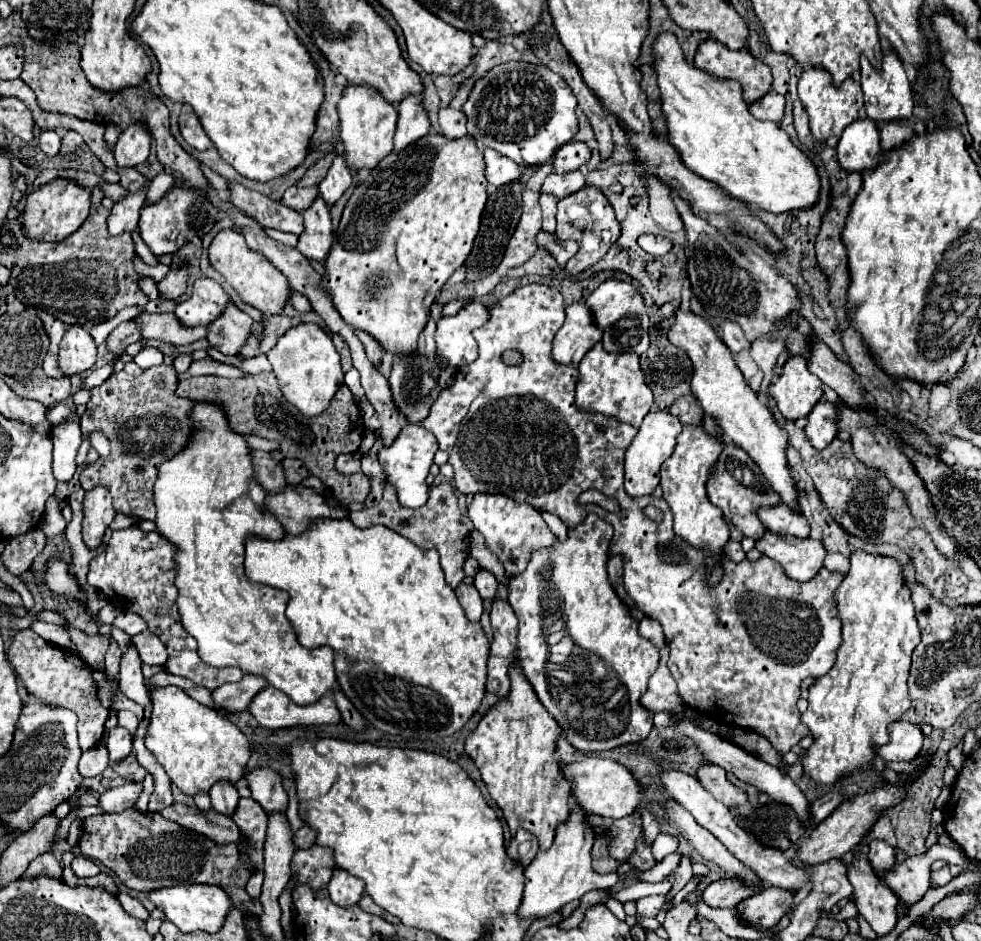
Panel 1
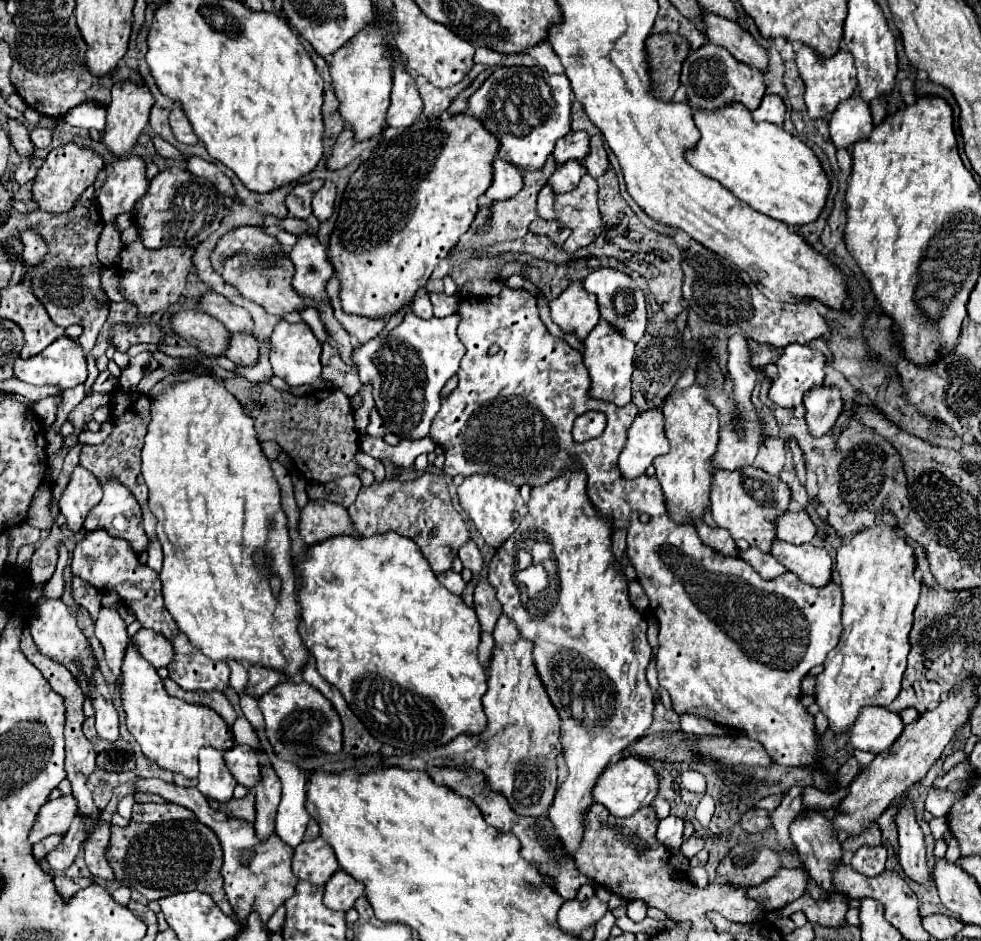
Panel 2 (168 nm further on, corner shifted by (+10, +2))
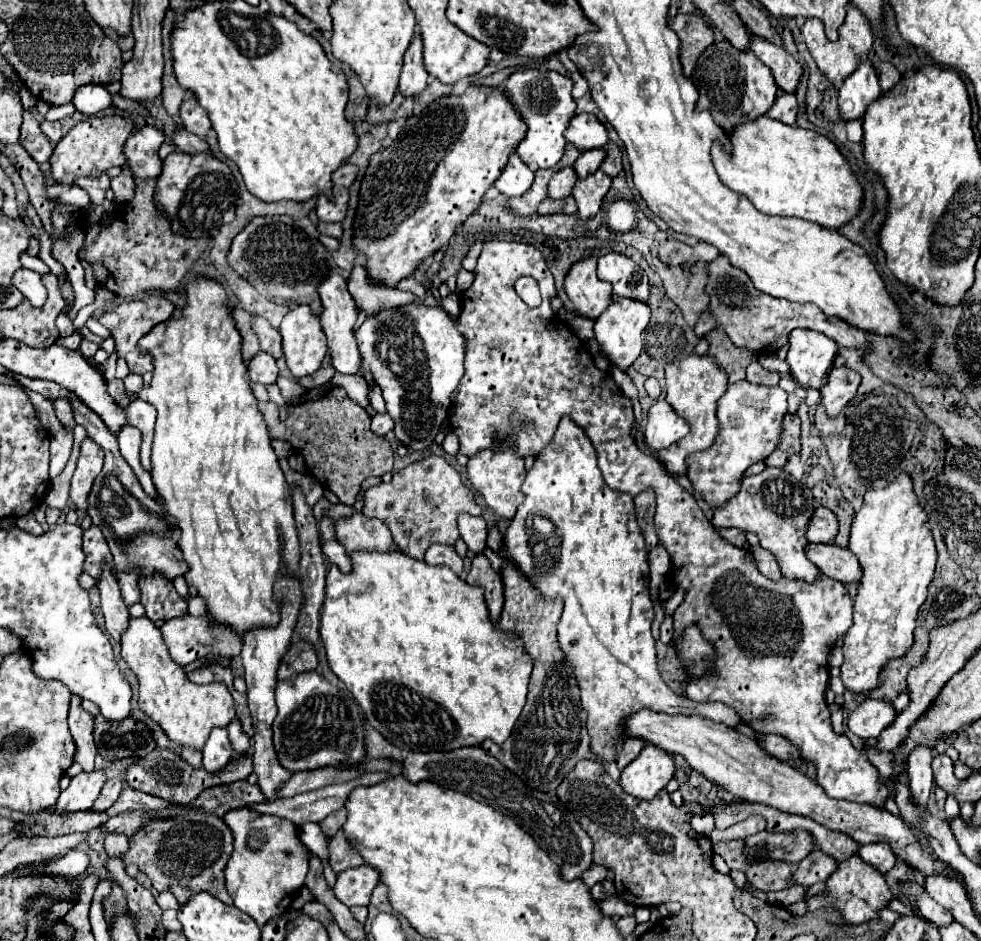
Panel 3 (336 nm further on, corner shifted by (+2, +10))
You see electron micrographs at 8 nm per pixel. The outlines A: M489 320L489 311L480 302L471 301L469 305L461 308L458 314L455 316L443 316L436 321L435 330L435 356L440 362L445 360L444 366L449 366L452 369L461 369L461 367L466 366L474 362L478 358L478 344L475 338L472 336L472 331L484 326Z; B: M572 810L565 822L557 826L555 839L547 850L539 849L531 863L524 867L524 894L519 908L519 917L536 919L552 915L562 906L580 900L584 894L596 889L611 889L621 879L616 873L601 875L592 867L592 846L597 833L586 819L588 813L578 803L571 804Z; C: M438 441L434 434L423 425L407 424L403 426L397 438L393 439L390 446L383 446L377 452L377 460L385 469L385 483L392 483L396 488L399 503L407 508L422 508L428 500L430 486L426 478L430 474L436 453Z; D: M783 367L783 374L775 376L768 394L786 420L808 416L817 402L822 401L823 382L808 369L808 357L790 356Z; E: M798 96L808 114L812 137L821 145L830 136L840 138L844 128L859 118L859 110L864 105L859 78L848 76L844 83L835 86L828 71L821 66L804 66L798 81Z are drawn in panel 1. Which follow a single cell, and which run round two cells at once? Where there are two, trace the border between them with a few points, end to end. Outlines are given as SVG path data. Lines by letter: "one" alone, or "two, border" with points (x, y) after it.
A: one
B: one
C: one
D: one
E: one

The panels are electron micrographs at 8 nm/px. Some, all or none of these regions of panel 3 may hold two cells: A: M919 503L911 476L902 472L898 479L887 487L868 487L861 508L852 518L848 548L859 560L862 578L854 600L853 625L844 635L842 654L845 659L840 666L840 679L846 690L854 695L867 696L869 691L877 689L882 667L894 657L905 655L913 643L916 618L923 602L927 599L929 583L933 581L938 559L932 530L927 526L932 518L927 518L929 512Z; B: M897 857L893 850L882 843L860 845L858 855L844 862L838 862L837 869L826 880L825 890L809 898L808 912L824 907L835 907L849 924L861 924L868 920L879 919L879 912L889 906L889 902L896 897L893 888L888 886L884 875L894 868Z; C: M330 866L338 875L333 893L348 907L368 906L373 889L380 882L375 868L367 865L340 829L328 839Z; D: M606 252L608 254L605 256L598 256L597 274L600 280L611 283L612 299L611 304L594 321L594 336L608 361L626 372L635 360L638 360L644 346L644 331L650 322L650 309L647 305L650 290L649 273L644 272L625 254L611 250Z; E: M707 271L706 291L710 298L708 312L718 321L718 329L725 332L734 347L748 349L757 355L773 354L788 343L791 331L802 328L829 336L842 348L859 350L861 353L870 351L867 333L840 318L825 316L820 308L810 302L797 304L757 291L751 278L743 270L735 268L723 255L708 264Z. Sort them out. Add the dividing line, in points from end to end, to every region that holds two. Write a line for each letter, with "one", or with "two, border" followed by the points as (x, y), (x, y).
A: one
B: two, border (857, 856), (871, 865), (884, 874)
C: two, border (366, 863), (348, 867), (338, 875)
D: two, border (612, 295), (640, 299), (646, 303)
E: one

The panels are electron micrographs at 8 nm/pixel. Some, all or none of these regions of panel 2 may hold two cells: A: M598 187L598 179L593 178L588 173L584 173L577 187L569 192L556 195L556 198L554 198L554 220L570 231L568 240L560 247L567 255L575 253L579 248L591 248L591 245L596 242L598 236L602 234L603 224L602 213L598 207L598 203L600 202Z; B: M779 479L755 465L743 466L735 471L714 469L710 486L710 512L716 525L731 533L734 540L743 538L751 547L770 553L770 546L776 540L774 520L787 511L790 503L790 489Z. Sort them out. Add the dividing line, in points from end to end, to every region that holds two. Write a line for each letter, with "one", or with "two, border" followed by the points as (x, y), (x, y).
A: one
B: one

